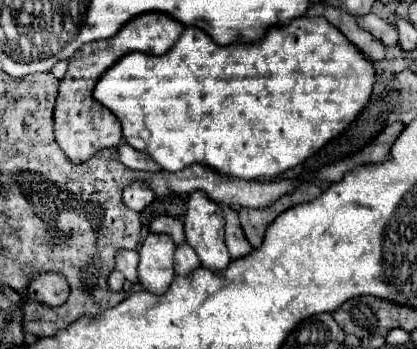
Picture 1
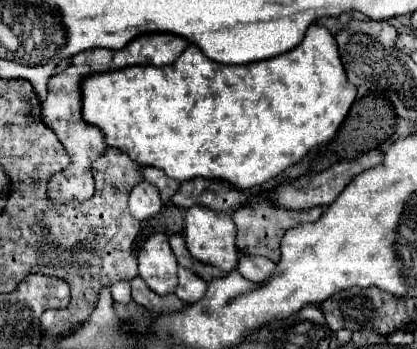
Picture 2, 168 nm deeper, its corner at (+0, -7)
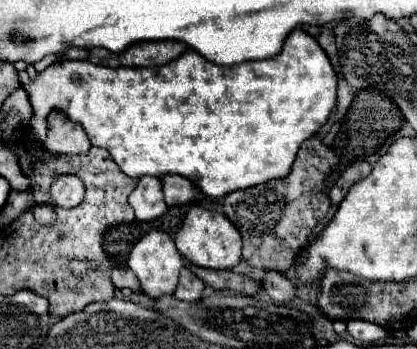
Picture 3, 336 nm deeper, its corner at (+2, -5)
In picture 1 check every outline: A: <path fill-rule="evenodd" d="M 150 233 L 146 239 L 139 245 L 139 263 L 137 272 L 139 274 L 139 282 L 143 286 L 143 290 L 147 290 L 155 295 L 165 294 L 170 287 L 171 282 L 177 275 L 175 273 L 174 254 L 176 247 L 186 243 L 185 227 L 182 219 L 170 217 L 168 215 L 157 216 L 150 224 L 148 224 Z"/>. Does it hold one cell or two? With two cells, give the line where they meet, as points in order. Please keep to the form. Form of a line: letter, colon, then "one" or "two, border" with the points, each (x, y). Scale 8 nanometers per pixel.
A: two, border (150, 233), (165, 233), (176, 246)

